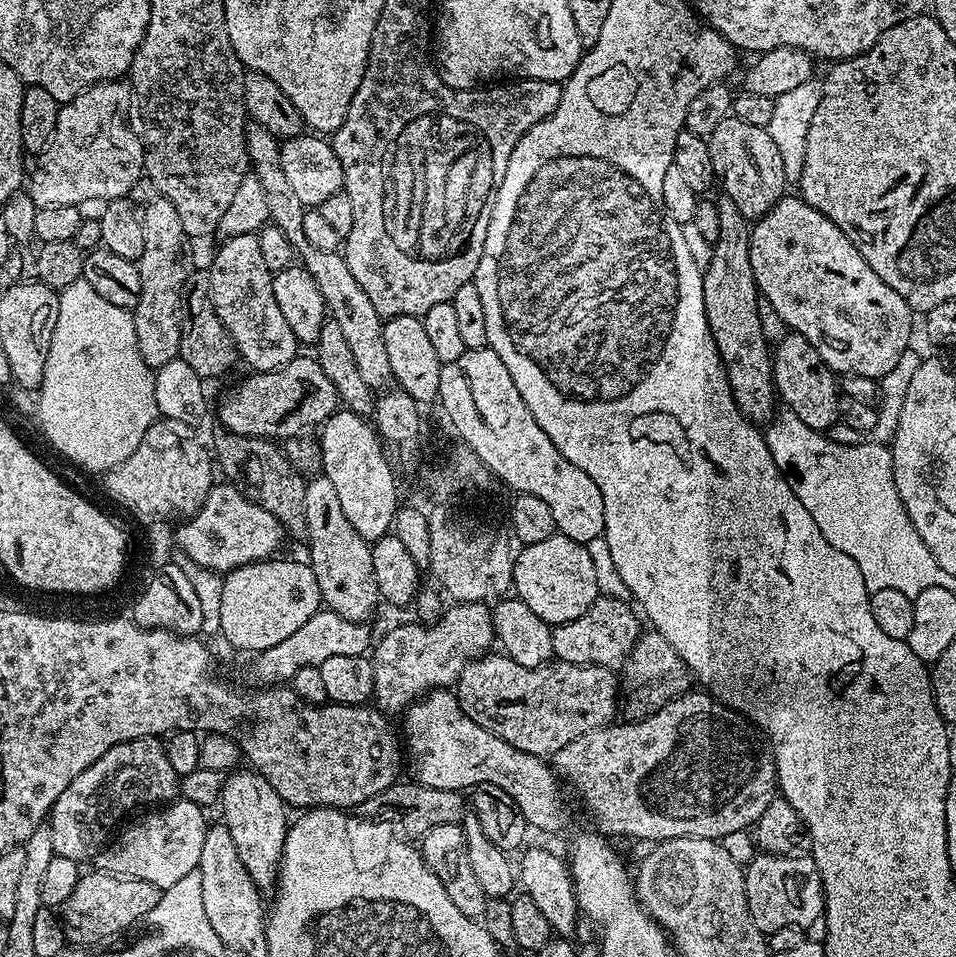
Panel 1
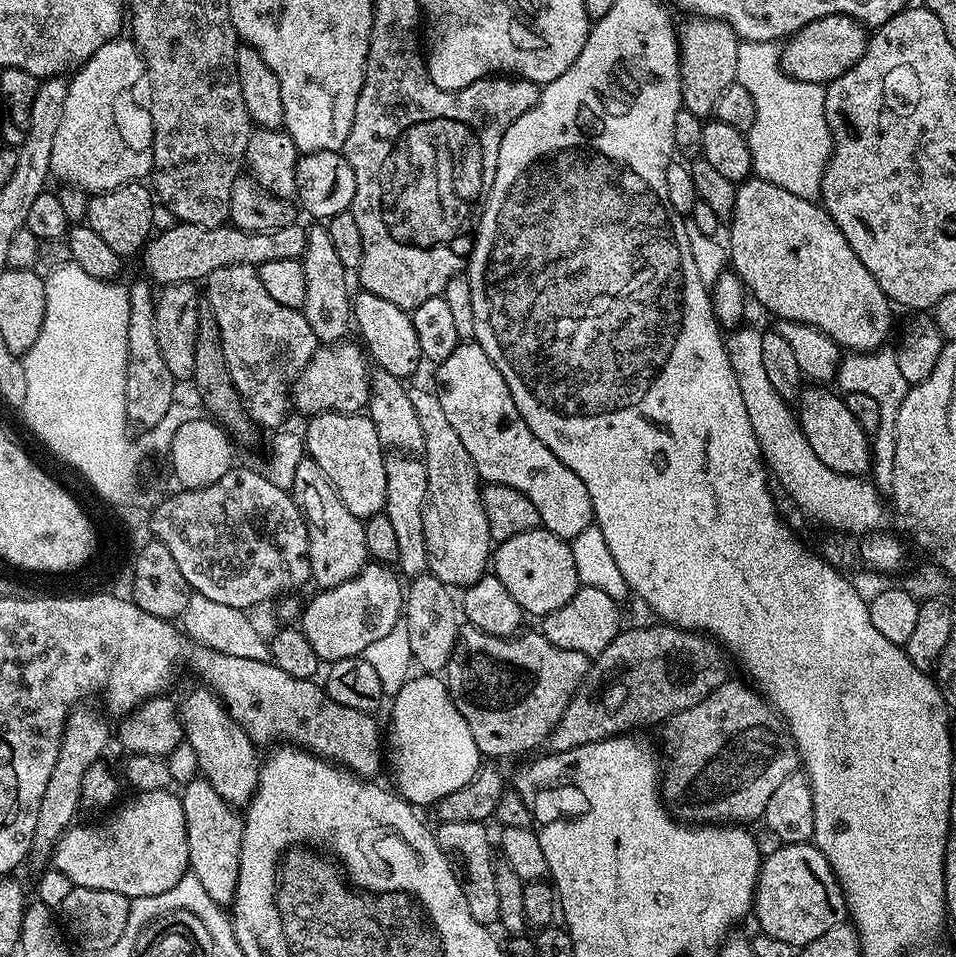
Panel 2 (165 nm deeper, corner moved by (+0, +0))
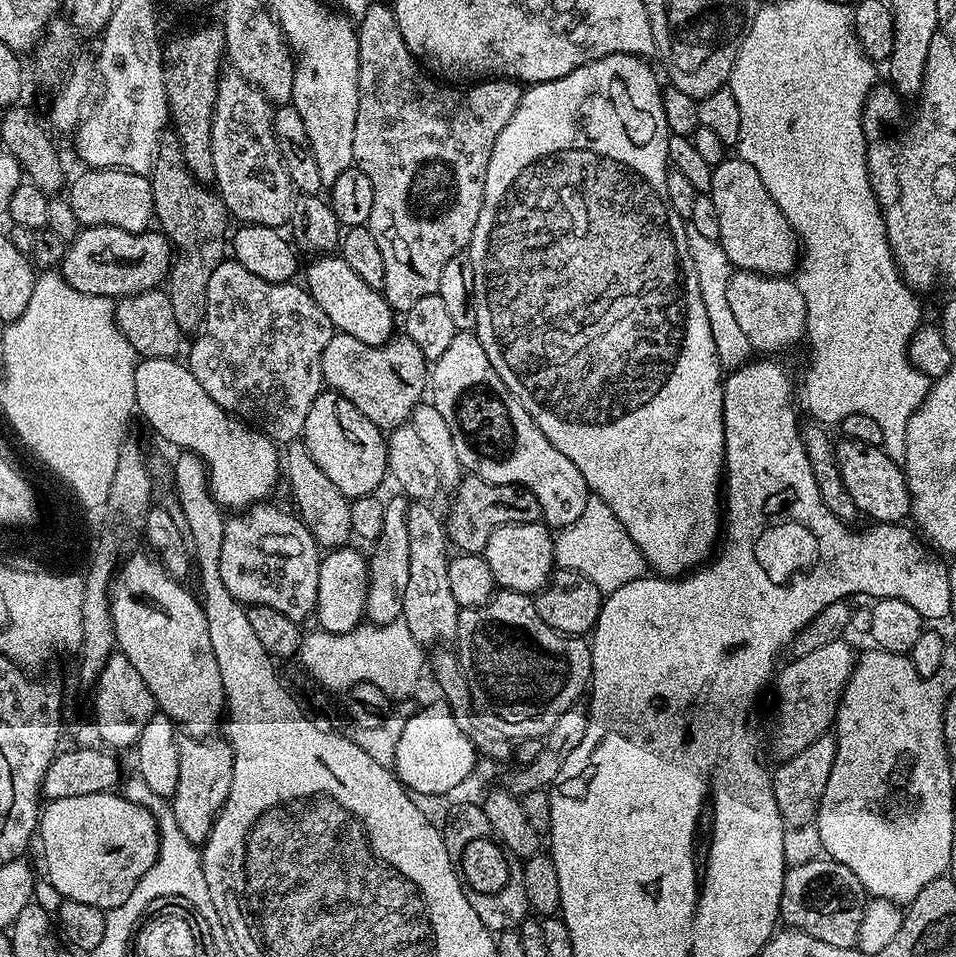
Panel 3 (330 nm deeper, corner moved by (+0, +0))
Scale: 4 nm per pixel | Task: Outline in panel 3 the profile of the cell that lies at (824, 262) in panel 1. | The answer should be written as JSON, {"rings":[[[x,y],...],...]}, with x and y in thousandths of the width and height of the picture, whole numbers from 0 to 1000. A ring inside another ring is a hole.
{"rings":[[[759,165],[745,178],[745,199],[747,219],[751,219],[751,245],[755,261],[759,261],[759,270],[767,281],[802,285],[804,288],[823,289],[832,285],[837,266],[837,252],[833,250],[833,241],[822,232],[822,224],[814,219],[814,211],[805,207],[805,199],[793,186],[793,178],[785,173],[785,169],[773,165]]]}

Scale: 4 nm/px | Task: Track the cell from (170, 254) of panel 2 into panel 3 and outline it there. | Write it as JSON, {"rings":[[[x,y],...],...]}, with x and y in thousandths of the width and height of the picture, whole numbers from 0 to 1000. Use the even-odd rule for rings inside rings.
{"rings":[[[92,236],[70,256],[62,285],[86,307],[129,311],[167,301],[180,283],[182,260],[166,240],[133,242],[119,236]]]}

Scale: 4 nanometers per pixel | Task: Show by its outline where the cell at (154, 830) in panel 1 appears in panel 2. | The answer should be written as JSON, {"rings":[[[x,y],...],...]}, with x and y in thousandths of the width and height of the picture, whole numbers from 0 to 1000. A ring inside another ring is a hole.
{"rings":[[[146,828],[140,831],[142,833],[135,840],[127,839],[116,850],[118,853],[114,857],[109,857],[106,861],[81,860],[72,865],[59,881],[56,907],[71,915],[75,925],[81,928],[119,930],[119,934],[135,938],[160,936],[178,930],[198,910],[195,851],[190,851],[188,832],[181,828]]]}

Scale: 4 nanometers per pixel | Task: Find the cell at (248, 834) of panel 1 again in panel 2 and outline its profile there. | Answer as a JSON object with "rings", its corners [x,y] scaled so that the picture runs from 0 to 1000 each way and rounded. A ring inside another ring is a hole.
{"rings":[[[208,717],[191,732],[186,736],[188,746],[188,755],[192,759],[192,773],[197,774],[199,780],[203,782],[203,788],[206,789],[206,800],[211,808],[212,814],[220,817],[220,821],[224,821],[224,825],[228,825],[228,830],[232,830],[232,834],[241,841],[255,842],[264,835],[264,831],[268,829],[270,822],[270,813],[272,812],[273,791],[268,791],[270,786],[269,778],[253,763],[253,759],[249,759],[249,754],[245,754],[245,750],[234,740],[234,735],[230,732],[230,728],[217,717]]]}

